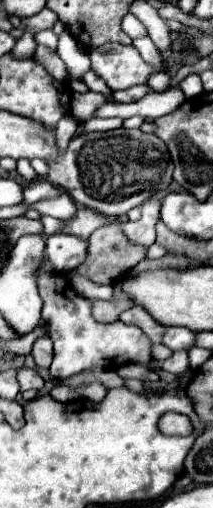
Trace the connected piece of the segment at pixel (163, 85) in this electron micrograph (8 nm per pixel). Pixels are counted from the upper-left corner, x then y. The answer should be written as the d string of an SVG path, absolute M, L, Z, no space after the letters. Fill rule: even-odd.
M153 73L147 81L147 85L153 91L167 91L171 87L171 75L169 73Z

